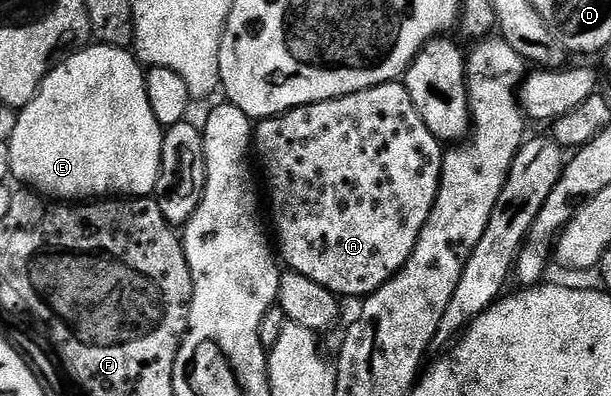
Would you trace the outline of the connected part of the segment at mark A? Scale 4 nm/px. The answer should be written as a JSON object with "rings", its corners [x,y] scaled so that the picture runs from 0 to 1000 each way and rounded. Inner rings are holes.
{"rings":[[[658,207],[625,210],[610,225],[597,225],[584,235],[571,235],[560,240],[550,250],[534,250],[532,255],[519,255],[507,260],[498,270],[488,270],[478,280],[468,280],[463,290],[450,290],[445,301],[426,301],[414,321],[414,381],[421,394],[421,412],[430,419],[430,442],[437,449],[437,492],[434,482],[434,503],[444,510],[444,553],[450,561],[450,593],[453,606],[453,634],[460,646],[462,662],[468,667],[475,682],[493,689],[493,699],[506,699],[506,710],[519,710],[519,720],[525,720],[532,730],[538,730],[550,750],[563,750],[561,745],[588,745],[586,750],[599,750],[609,745],[617,730],[624,730],[624,720],[630,720],[646,692],[660,677],[663,659],[669,659],[669,649],[676,639],[676,619],[682,619],[682,598],[689,588],[689,578],[696,568],[696,558],[702,548],[702,538],[712,515],[712,500],[718,485],[718,449],[722,447],[722,427],[725,424],[725,396],[728,389],[727,364],[718,359],[715,346],[709,346],[709,336],[702,336],[702,316],[696,316],[696,306],[689,306],[689,285],[682,285],[682,275],[676,275],[676,245],[669,245],[666,222]]]}

